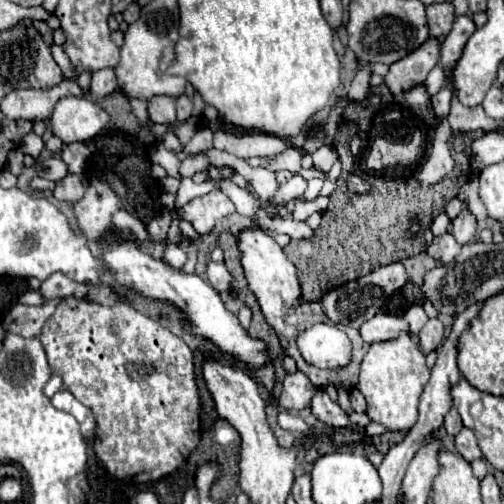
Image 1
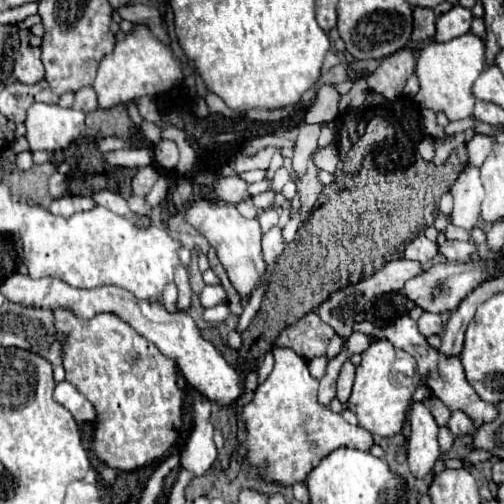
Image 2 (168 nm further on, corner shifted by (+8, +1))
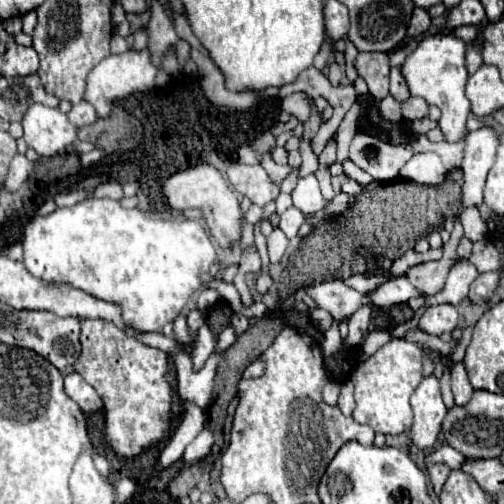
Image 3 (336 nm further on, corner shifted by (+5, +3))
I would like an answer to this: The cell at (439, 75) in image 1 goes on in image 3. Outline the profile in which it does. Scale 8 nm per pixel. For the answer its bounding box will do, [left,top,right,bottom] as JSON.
[389,67,409,101]

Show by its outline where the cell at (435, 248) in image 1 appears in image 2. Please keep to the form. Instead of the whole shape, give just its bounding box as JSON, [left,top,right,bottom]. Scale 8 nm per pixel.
[438,241,476,261]

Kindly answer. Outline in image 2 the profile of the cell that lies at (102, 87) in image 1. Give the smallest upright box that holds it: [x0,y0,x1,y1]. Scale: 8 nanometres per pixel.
[74,87,98,113]

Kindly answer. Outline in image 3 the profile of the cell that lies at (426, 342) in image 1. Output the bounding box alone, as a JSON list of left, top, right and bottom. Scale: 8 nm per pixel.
[417,303,459,335]

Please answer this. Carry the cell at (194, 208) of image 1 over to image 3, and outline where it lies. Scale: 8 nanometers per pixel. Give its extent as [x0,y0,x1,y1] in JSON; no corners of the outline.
[227,163,281,207]

